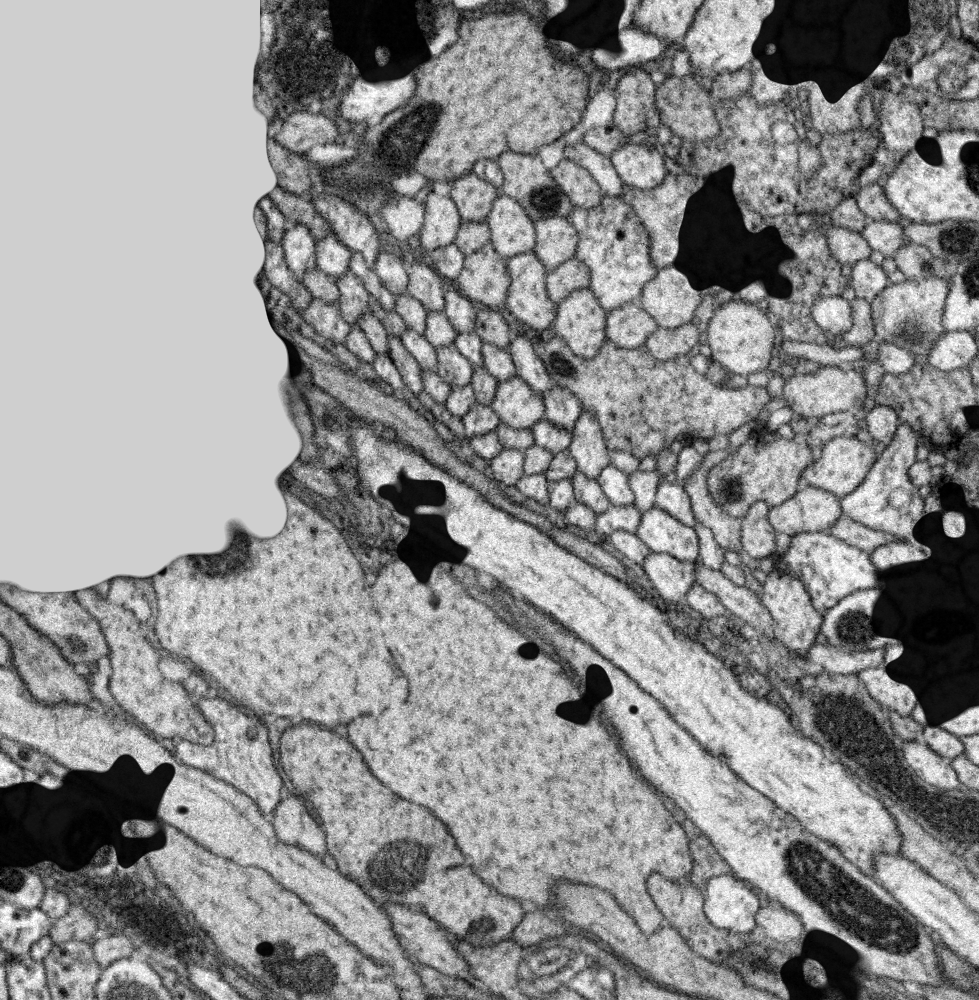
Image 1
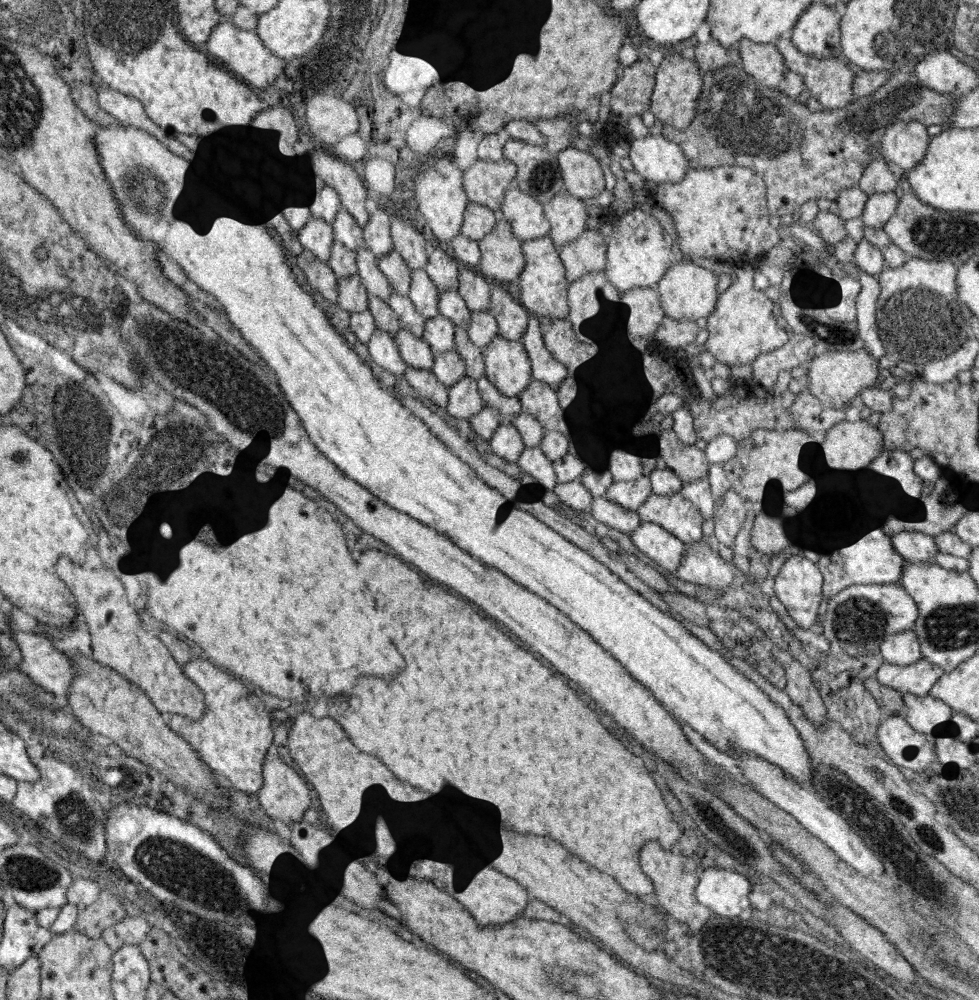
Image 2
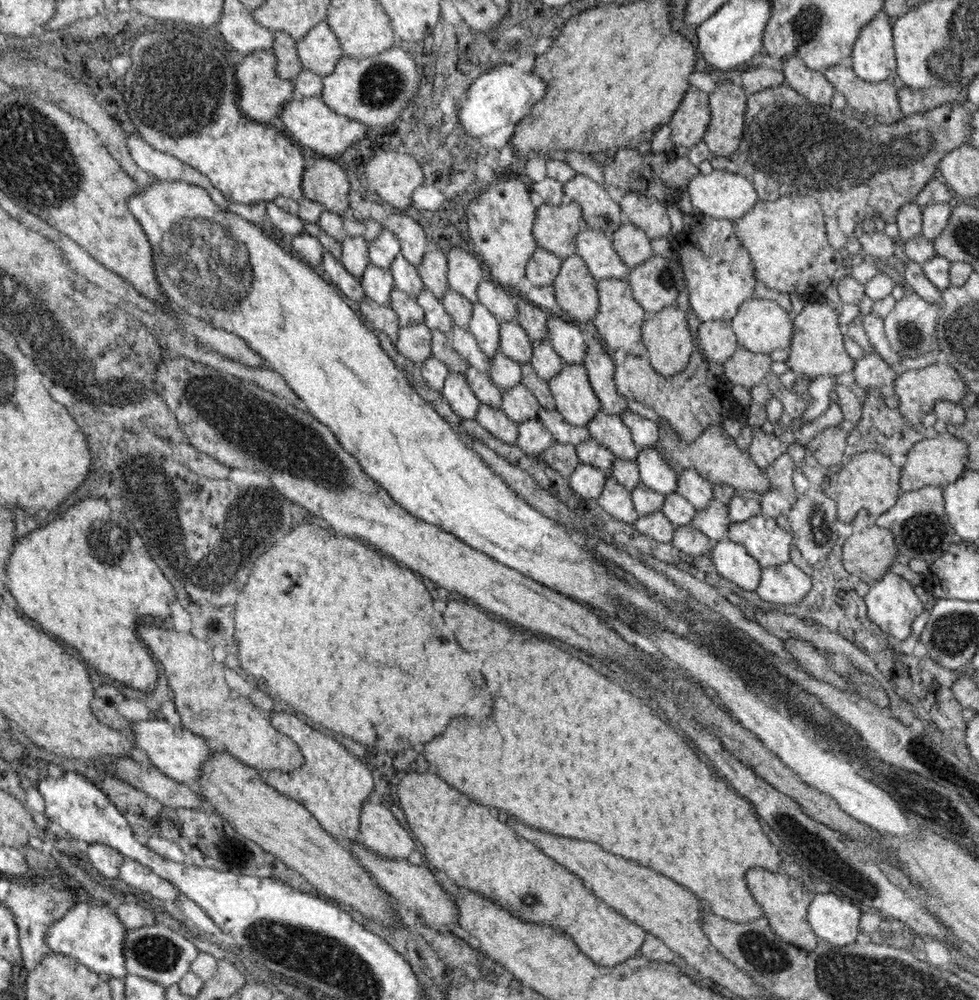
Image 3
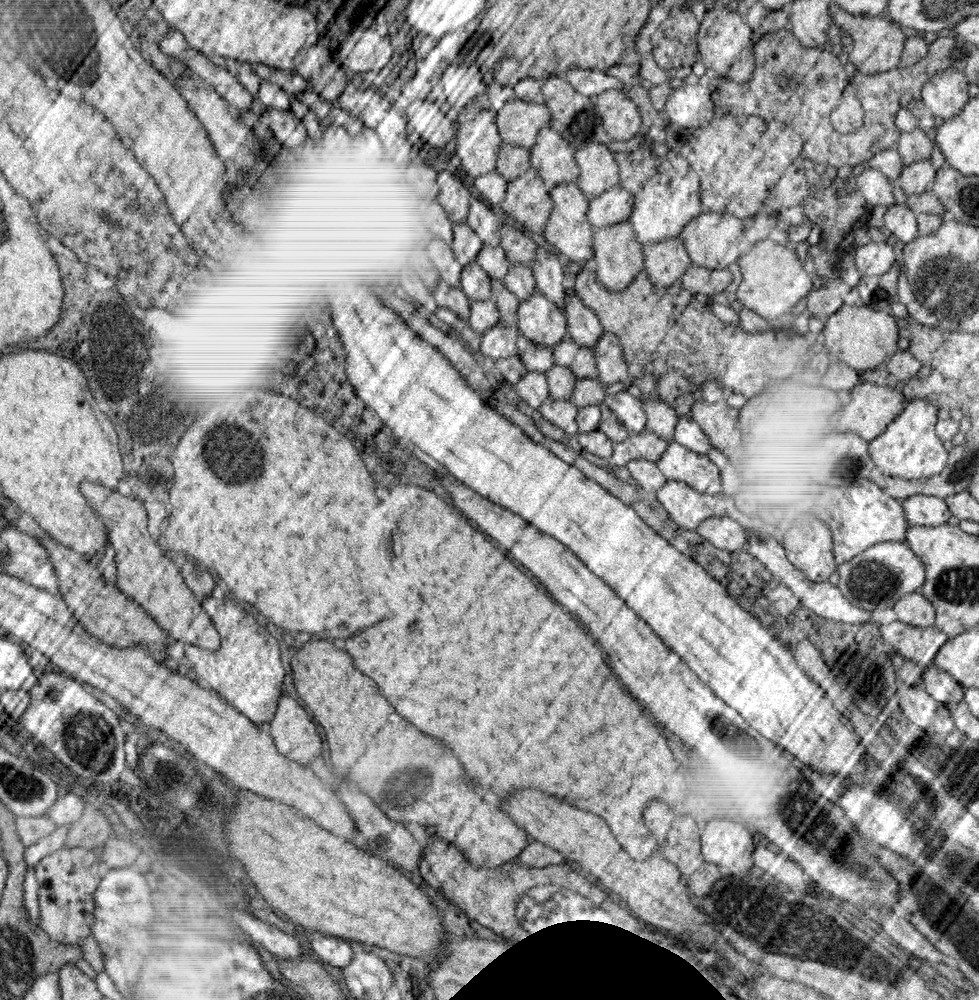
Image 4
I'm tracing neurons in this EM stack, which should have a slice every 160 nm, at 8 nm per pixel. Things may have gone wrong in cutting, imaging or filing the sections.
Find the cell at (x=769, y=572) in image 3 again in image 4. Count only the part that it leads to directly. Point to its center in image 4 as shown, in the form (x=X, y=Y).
(x=726, y=535)

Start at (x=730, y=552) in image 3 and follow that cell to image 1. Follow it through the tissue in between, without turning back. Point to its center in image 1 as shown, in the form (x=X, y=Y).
(x=673, y=578)

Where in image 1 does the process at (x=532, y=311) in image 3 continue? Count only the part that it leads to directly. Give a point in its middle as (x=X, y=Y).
(x=492, y=327)

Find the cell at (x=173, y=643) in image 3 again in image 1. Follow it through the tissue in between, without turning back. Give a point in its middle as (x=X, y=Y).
(x=162, y=707)

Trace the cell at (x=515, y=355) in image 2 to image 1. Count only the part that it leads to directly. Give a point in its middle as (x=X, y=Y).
(x=520, y=407)

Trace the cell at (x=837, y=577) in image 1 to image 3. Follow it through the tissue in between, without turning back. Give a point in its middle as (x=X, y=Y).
(x=965, y=573)

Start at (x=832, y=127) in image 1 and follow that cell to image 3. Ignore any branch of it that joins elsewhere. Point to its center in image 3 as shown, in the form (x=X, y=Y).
(x=879, y=99)

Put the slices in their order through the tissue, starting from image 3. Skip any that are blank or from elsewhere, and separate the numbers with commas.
3, 2, 4, 1

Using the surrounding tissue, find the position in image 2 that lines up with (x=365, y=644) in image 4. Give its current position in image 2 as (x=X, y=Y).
(x=355, y=718)

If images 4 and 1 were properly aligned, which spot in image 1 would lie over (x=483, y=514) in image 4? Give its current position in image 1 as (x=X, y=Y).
(x=466, y=581)

